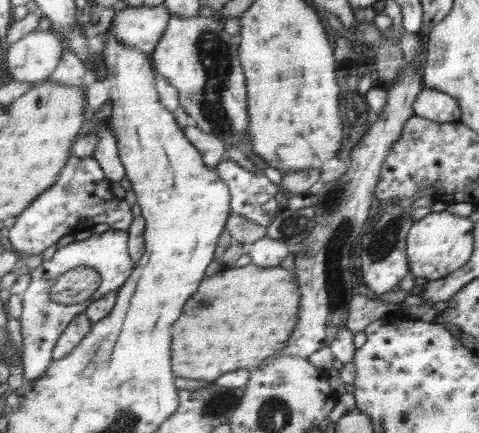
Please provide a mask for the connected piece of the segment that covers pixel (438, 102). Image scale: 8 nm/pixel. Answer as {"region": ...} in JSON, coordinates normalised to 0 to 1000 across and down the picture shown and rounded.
{"region":[[[889,203],[864,238],[866,268],[908,277],[916,284],[958,282],[962,254],[950,226],[916,208]]]}

